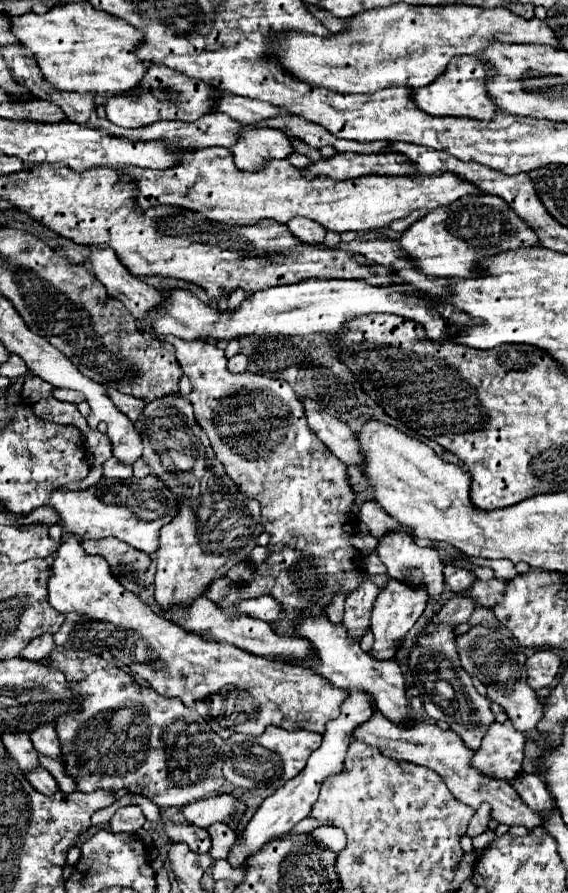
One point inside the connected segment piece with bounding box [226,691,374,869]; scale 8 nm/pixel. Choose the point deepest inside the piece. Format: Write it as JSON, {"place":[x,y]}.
{"place":[278,813]}

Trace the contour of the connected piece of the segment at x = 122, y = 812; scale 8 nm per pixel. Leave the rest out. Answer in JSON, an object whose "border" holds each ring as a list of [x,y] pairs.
{"border":[[[126,805],[114,813],[114,817],[110,821],[110,829],[114,833],[124,833],[124,831],[134,833],[144,825],[144,821],[146,821],[144,813],[138,805]]]}

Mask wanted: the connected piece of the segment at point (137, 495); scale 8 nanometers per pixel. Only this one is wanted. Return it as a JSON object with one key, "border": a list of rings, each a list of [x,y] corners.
{"border":[[[154,475],[136,481],[124,479],[114,485],[84,491],[54,489],[48,505],[60,515],[60,525],[64,531],[78,535],[80,539],[116,537],[148,555],[152,555],[158,547],[160,527],[170,523],[170,517],[174,517],[176,511],[174,497],[166,491],[166,487],[162,487],[162,483],[158,483],[158,479],[154,479]]]}

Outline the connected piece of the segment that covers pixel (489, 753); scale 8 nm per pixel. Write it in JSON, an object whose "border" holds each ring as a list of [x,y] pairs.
{"border":[[[492,723],[482,739],[478,755],[474,755],[474,767],[490,775],[500,775],[512,781],[522,771],[524,759],[524,735],[514,731],[512,723]]]}

